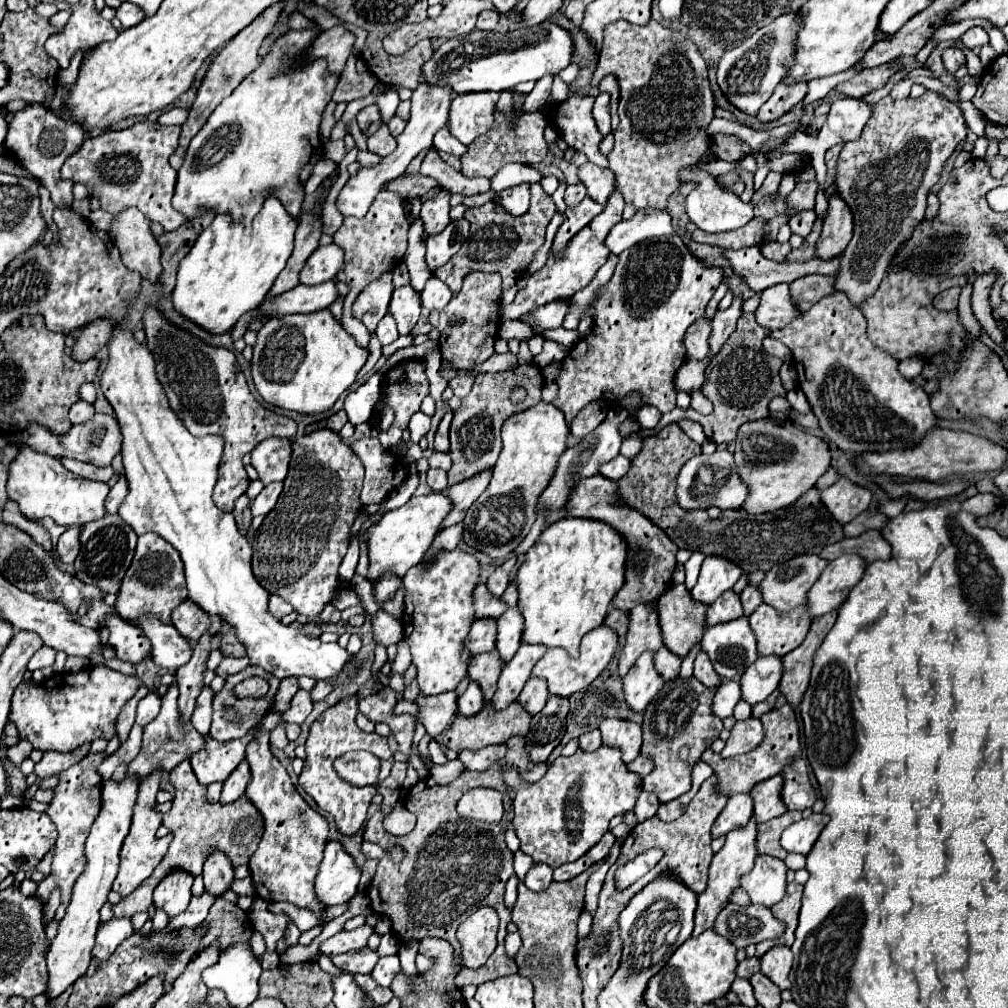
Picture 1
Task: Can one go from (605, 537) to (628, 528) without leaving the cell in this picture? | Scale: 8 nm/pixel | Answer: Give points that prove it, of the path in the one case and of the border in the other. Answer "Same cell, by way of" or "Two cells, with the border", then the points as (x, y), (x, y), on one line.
Two cells, with the border (568, 515), (575, 518), (603, 521), (622, 536), (622, 539), (626, 542), (627, 555), (625, 581), (619, 590)

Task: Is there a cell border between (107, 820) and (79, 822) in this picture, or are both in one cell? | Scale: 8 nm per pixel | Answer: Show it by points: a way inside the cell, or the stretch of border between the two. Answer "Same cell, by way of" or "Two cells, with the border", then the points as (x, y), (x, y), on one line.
Two cells, with the border (70, 901), (75, 882), (87, 865), (85, 844), (90, 834), (91, 826), (100, 814), (103, 781)

